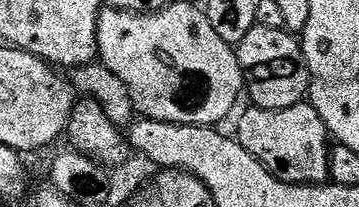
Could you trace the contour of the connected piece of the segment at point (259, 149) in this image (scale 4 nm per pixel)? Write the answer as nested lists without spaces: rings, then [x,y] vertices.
[[[310,102],[294,104],[285,110],[265,110],[254,106],[248,109],[239,120],[237,139],[241,147],[261,162],[261,166],[290,184],[328,183],[333,140],[321,114],[317,114]]]

